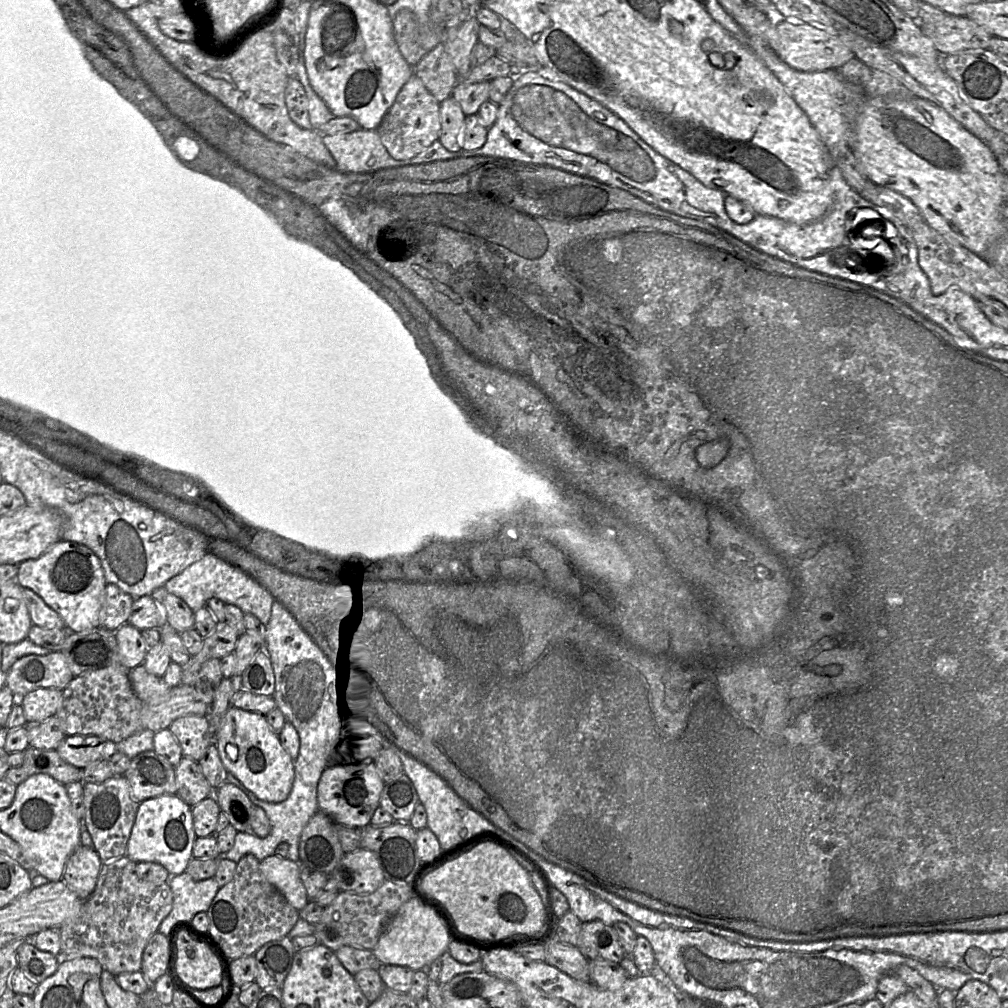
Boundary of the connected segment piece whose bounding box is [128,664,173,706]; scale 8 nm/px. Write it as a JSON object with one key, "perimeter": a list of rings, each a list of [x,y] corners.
{"perimeter":[[[144,665],[128,671],[128,679],[136,696],[147,705],[159,705],[167,699],[170,689],[162,677],[150,674]]]}

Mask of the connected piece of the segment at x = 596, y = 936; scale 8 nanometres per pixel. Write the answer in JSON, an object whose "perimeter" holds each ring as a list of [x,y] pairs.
{"perimeter":[[[601,921],[582,923],[576,947],[589,961],[607,960],[619,963],[625,956],[612,925]]]}

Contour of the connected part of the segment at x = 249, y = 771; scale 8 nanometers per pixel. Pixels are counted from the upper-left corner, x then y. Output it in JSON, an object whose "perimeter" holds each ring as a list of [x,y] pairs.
{"perimeter":[[[229,708],[220,722],[213,744],[228,773],[257,798],[278,803],[289,796],[295,776],[294,760],[283,748],[278,733],[268,724],[265,715]]]}

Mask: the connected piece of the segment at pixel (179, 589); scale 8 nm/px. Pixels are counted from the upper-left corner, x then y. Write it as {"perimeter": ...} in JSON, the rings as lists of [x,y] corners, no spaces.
{"perimeter":[[[208,552],[200,560],[191,564],[181,573],[169,579],[164,588],[172,595],[182,599],[194,612],[206,607],[211,598],[219,599],[225,604],[232,604],[244,614],[252,614],[264,626],[271,616],[273,596],[254,578],[239,568],[225,562]]]}

